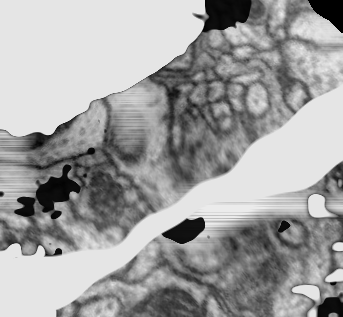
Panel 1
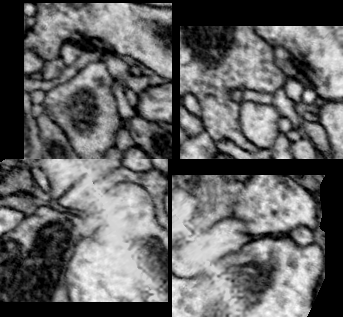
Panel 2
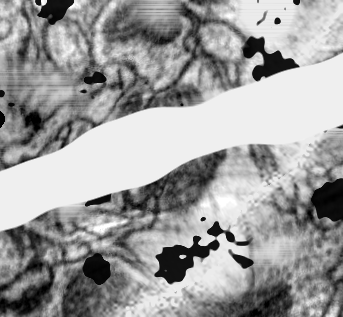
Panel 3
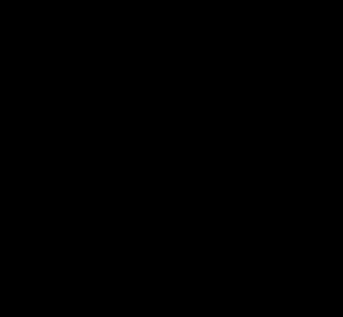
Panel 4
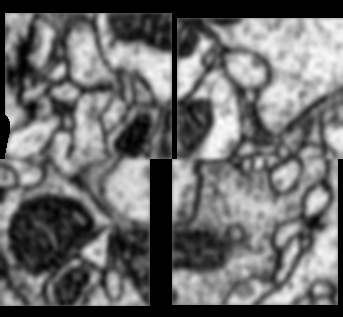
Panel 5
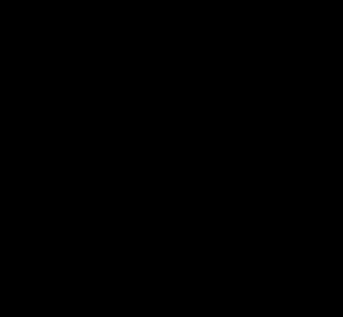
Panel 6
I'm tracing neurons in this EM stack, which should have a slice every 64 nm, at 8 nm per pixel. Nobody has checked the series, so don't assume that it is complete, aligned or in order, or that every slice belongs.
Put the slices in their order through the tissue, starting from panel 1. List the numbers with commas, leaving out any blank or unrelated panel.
1, 5, 3, 2

